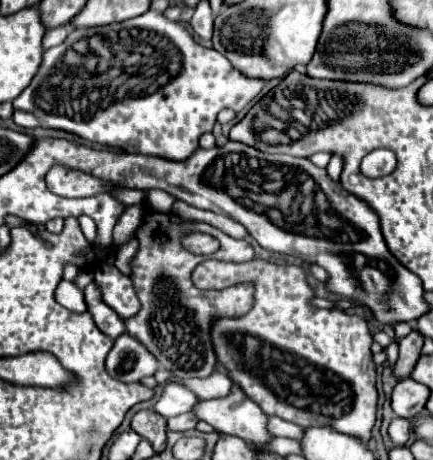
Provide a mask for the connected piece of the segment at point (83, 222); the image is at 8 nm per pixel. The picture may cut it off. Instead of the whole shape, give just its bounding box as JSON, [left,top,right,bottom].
[78,216,96,242]

